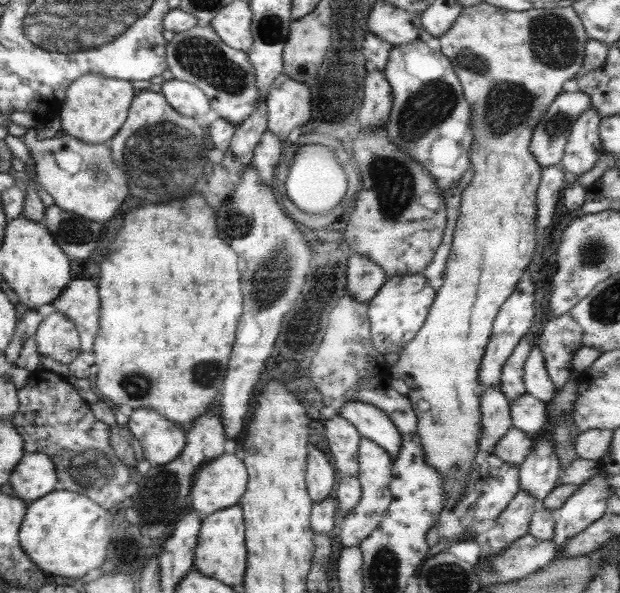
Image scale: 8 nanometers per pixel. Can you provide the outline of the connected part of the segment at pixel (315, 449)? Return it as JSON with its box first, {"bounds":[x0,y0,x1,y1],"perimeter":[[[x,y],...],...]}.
{"bounds":[305,442,337,502],"perimeter":[[[308,442],[308,459],[305,480],[308,495],[313,502],[330,496],[332,487],[336,483],[337,471],[330,463],[326,453],[312,442]]]}

